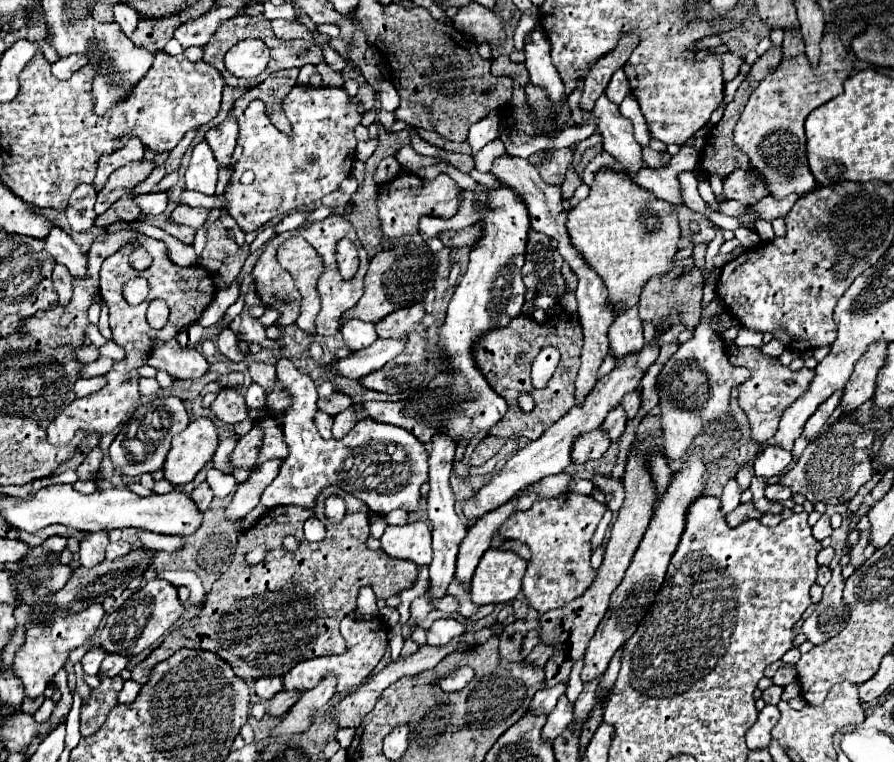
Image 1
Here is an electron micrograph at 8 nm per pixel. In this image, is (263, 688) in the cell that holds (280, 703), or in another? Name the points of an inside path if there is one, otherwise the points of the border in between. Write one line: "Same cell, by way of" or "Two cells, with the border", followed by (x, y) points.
Two cells, with the border (267, 703), (271, 698), (273, 698), (273, 696), (275, 696), (275, 694), (281, 693), (284, 689)

